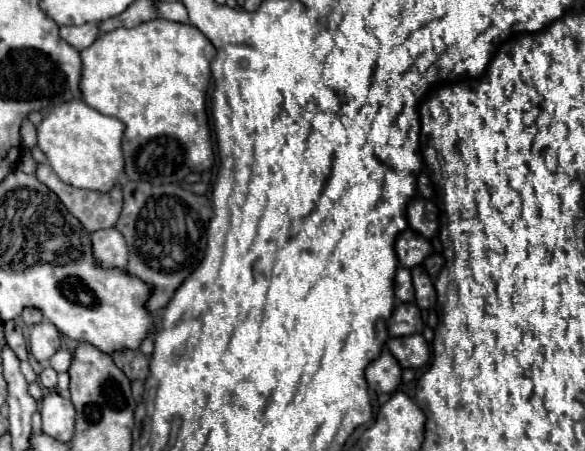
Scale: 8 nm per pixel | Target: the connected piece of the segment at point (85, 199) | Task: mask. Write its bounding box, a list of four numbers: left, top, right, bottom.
[35,165,121,231]

